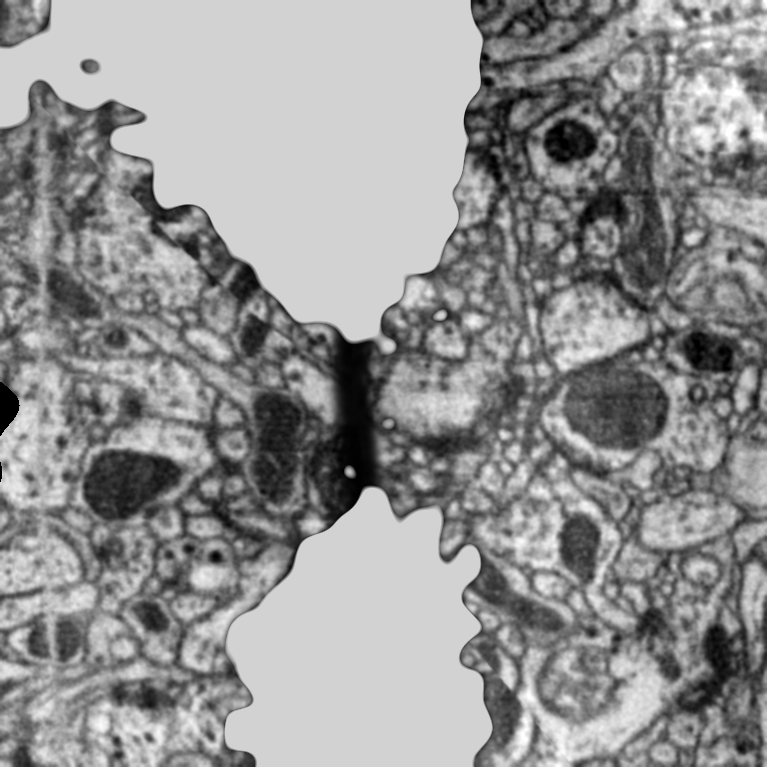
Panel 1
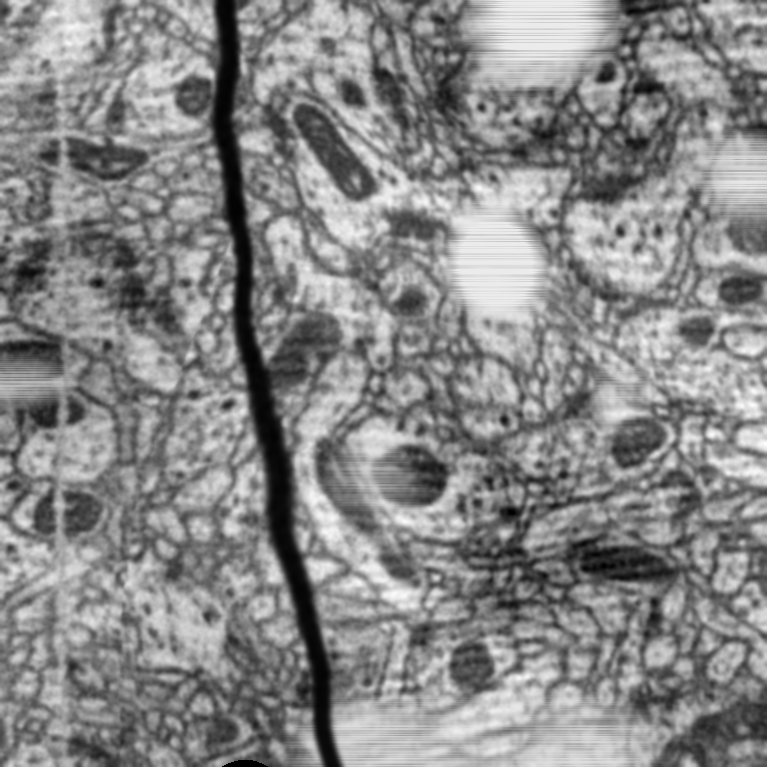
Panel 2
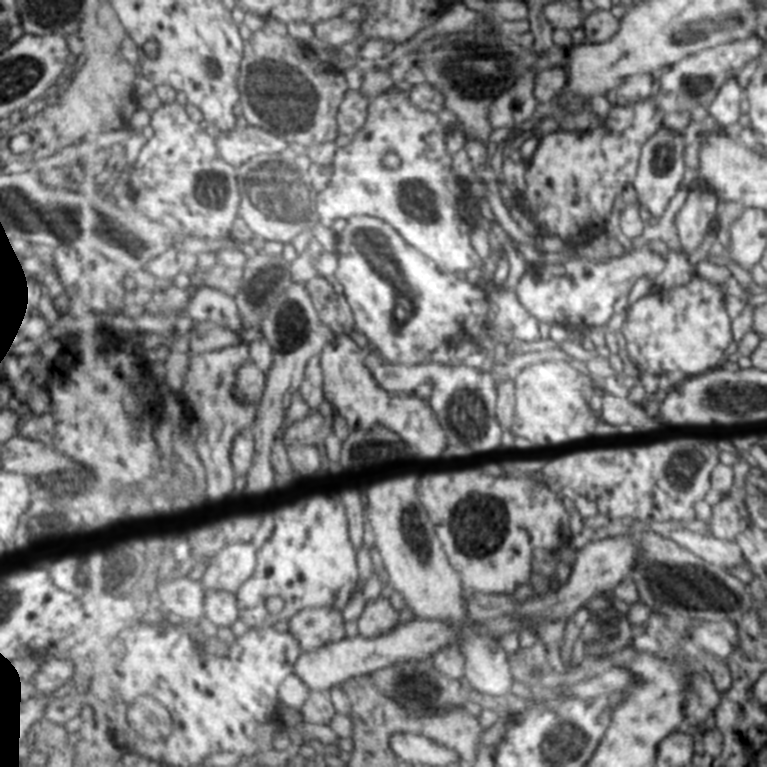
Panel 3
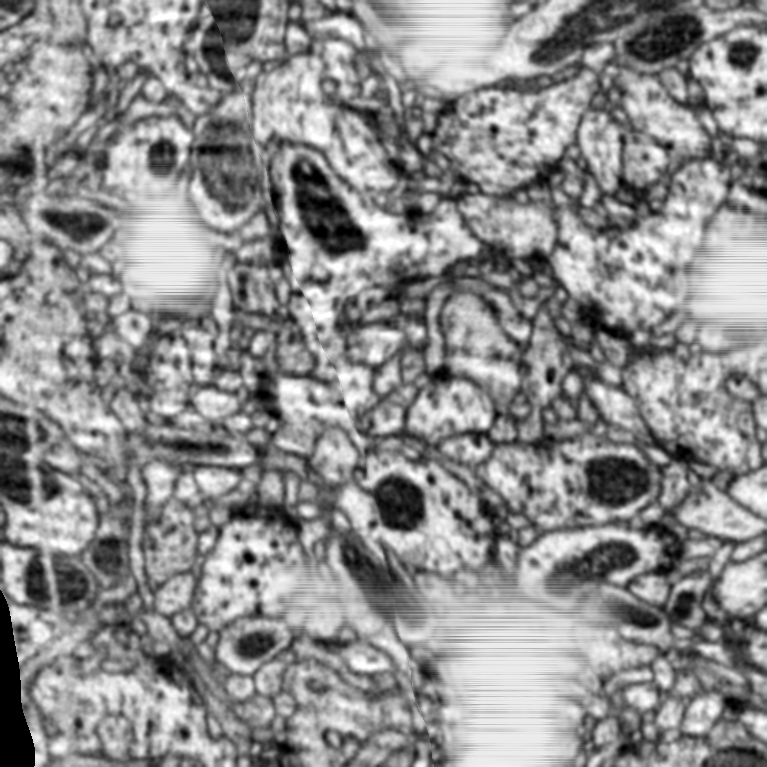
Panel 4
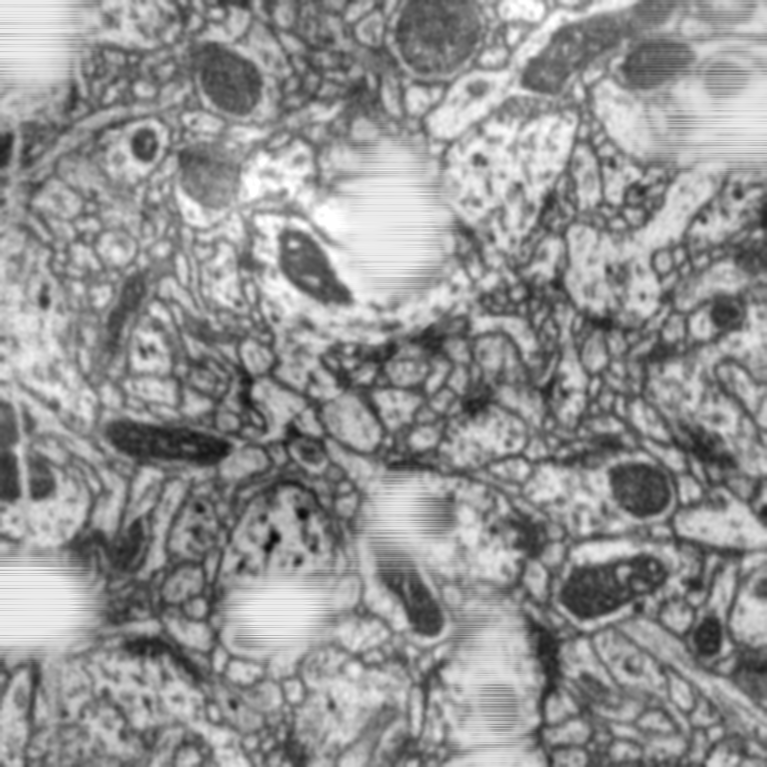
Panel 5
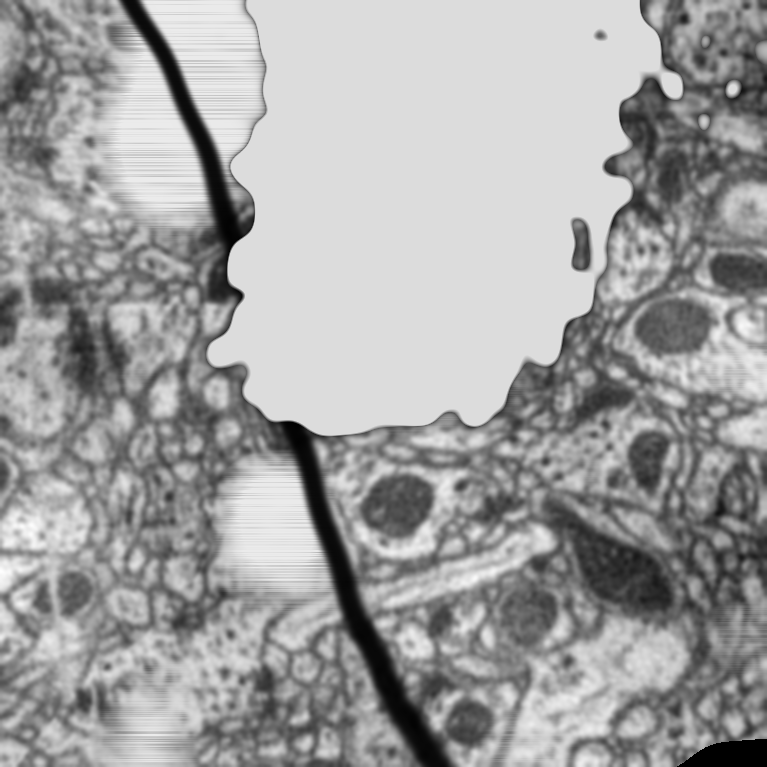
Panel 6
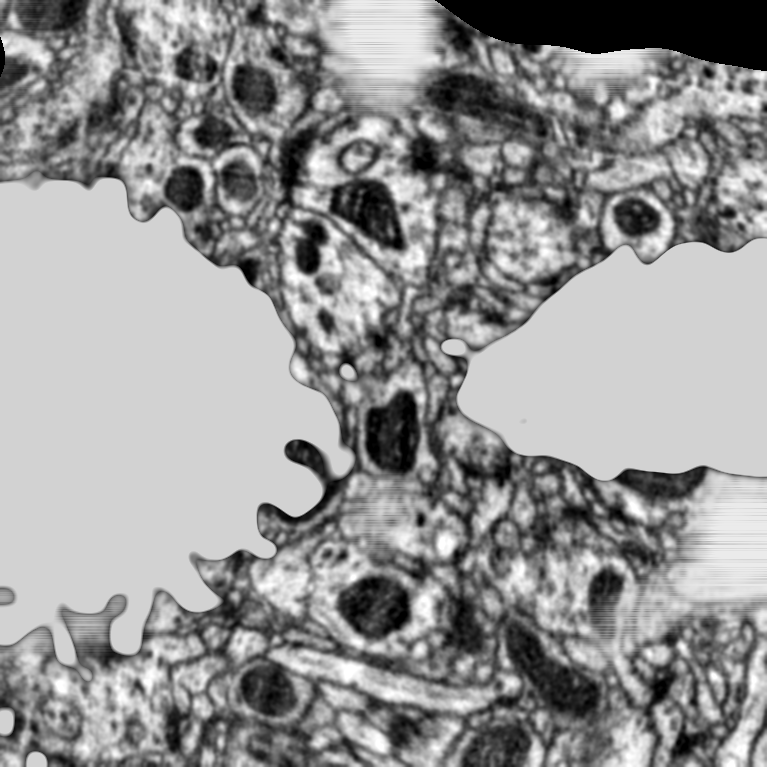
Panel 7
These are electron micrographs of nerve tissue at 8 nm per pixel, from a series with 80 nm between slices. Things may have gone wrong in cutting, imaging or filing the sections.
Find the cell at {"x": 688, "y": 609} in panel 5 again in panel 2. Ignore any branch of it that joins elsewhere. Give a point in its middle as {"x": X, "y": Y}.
{"x": 663, "y": 534}

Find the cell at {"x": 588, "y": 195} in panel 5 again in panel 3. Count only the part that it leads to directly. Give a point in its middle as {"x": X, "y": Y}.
{"x": 661, "y": 171}

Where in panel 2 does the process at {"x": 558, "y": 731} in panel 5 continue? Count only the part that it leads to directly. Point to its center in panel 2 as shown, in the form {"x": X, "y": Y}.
{"x": 582, "y": 657}

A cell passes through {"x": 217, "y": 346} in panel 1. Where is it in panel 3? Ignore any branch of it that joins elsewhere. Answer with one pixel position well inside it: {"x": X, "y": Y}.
{"x": 208, "y": 304}

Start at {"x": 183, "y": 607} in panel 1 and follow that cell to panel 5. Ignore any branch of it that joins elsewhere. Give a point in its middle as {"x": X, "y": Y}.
{"x": 189, "y": 580}

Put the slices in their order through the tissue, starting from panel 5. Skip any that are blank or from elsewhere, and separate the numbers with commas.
5, 4, 2, 3, 6, 7, 1

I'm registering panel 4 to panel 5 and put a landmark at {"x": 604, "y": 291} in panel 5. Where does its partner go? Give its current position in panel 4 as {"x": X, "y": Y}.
{"x": 597, "y": 282}

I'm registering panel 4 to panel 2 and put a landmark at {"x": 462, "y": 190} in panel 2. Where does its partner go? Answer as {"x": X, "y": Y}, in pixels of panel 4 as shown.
{"x": 451, "y": 223}

